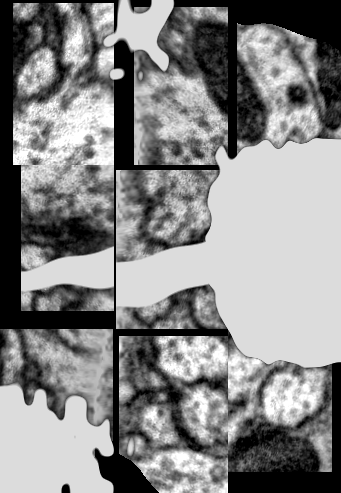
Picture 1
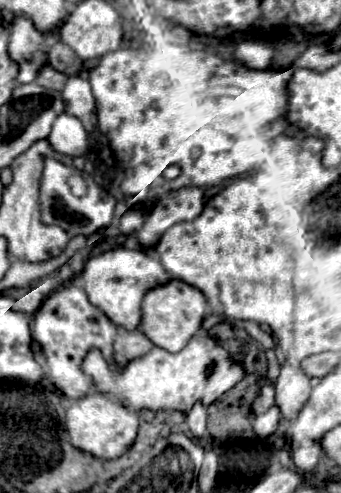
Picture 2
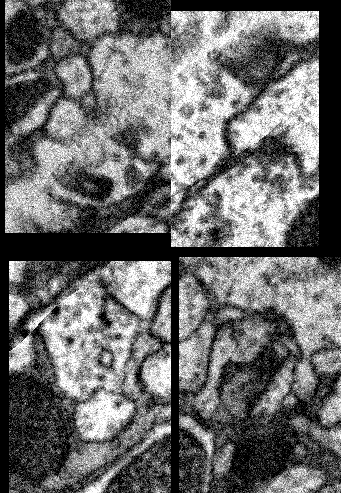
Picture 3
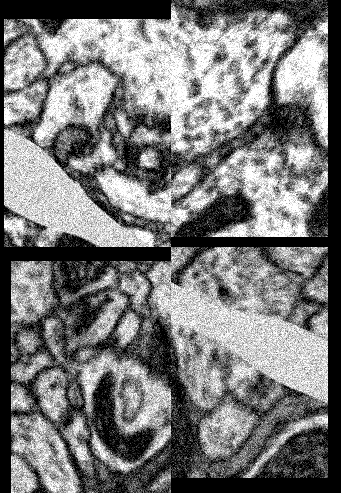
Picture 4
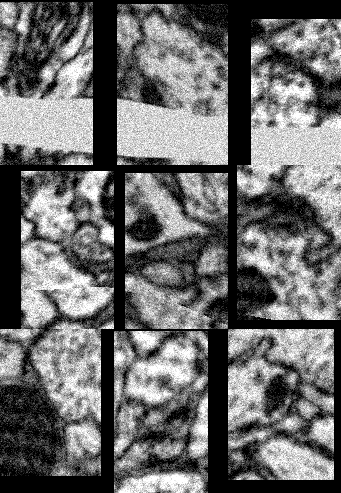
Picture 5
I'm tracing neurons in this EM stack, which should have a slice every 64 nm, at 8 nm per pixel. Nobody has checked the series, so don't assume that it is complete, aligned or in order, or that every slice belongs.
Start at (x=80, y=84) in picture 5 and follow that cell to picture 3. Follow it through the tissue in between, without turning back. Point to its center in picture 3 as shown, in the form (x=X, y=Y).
(x=24, y=101)

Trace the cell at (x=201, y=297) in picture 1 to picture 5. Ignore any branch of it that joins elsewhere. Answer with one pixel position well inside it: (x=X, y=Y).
(x=155, y=380)

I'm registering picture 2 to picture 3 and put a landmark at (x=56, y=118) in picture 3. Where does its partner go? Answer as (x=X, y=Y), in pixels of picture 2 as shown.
(x=58, y=134)

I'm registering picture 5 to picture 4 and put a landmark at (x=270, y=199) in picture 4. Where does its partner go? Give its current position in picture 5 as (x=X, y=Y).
(x=280, y=277)

